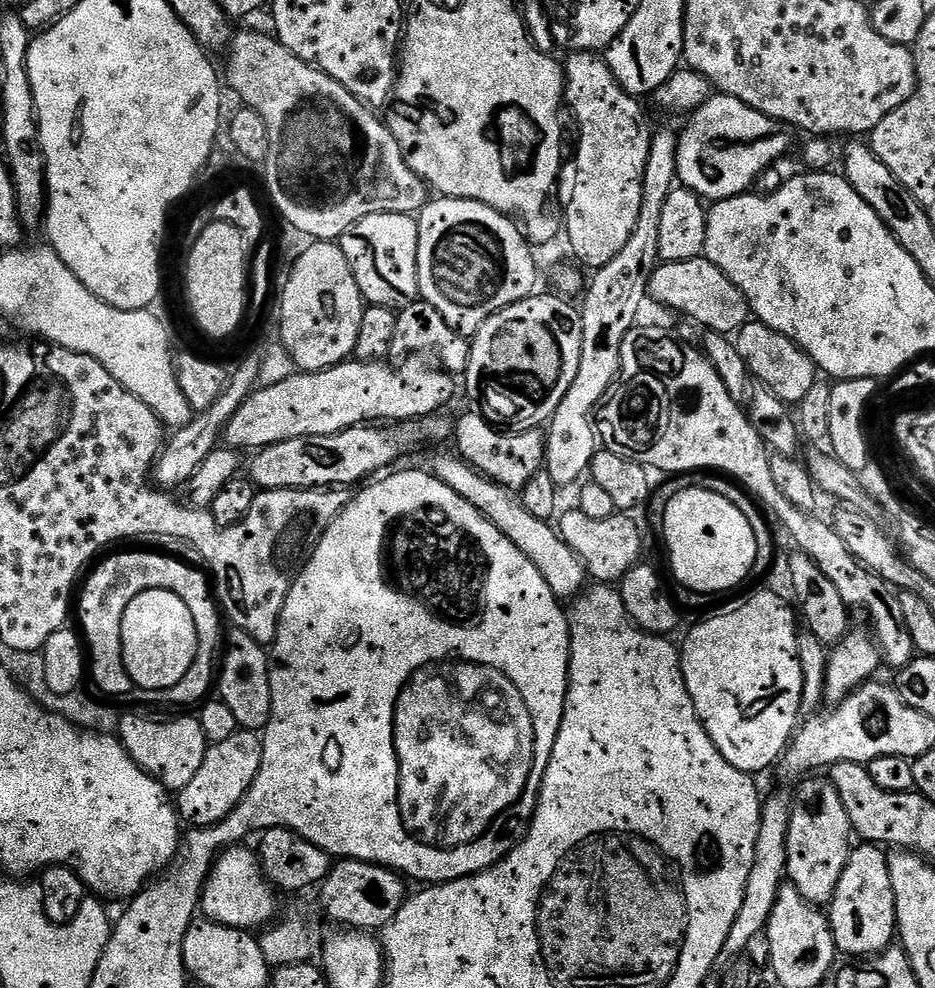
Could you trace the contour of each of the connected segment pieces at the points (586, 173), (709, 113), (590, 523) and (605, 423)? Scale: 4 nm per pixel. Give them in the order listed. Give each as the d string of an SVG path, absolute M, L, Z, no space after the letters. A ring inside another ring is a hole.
M572 52L569 60L563 61L564 69L564 100L572 107L572 116L576 119L576 124L580 127L580 145L576 148L576 185L572 188L572 197L568 200L568 224L566 220L566 236L568 232L568 244L572 247L572 252L581 260L579 263L585 269L595 270L606 266L606 262L610 262L610 258L614 258L614 254L618 254L618 250L622 250L622 246L626 246L630 234L634 234L634 225L638 223L638 210L642 210L642 182L646 174L646 162L650 158L650 150L652 149L653 129L648 129L648 120L644 117L644 108L637 97L629 94L626 89L619 84L614 78L614 74L610 70L607 59L603 55L596 52Z
M713 94L701 108L687 117L688 125L681 131L676 143L676 174L679 183L695 192L697 196L708 202L725 200L731 196L745 195L753 182L776 160L785 159L792 148L793 133L785 125L771 120L766 114L746 106L733 96Z
M572 506L569 512L561 511L558 516L560 537L574 550L574 554L582 562L585 573L592 576L593 581L604 586L612 586L620 582L629 570L641 563L640 551L644 548L644 540L640 537L640 528L631 520L631 515L617 514L610 518L590 518L582 514L579 507Z
M637 326L630 329L626 338L622 338L619 388L620 392L609 390L604 395L598 412L599 423L596 424L596 434L599 443L607 451L622 458L630 458L649 470L657 468L660 472L668 472L664 474L711 470L739 482L773 517L777 516L775 519L789 532L792 544L799 551L805 552L816 563L818 570L822 570L822 574L826 574L830 582L834 582L834 587L838 589L838 594L842 594L849 609L861 608L872 619L870 632L882 653L883 663L889 664L892 670L899 670L914 659L917 650L914 638L910 638L906 617L902 614L902 602L897 589L858 563L854 554L846 550L846 542L838 538L838 534L827 519L819 520L816 514L794 506L794 502L790 502L790 498L786 498L782 490L774 486L774 478L770 478L769 449L749 420L747 411L728 393L726 386L722 386L722 378L718 378L714 366L697 345L695 348L694 345L679 340L674 333L667 332L664 328Z

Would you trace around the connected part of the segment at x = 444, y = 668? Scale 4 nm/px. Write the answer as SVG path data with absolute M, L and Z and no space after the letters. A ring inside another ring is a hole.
M471 662L428 665L419 679L404 685L396 703L394 739L400 763L400 817L409 836L431 848L457 848L484 835L523 794L528 779L533 779L535 737L530 710L505 672Z

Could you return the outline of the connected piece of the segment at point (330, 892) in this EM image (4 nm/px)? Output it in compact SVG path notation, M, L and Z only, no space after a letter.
M340 858L333 863L331 870L323 884L319 885L320 900L324 903L324 912L332 920L337 920L337 925L348 930L382 930L402 910L404 901L408 899L409 889L404 889L405 877L400 873L392 871L391 868L383 868L380 864L371 864L361 860L350 860Z

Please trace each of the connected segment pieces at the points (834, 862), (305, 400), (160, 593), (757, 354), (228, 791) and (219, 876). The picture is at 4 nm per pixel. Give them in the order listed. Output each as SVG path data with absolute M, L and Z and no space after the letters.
M812 774L799 781L792 798L792 817L788 827L788 874L791 887L817 906L827 906L832 902L832 895L838 886L838 878L842 878L842 870L846 870L848 853L854 847L852 823L846 814L846 806L842 806L842 798L838 798L838 790L832 785L831 779L823 775Z
M352 358L320 372L297 370L283 382L266 384L250 393L225 426L223 443L237 450L259 450L294 438L338 434L369 422L403 422L431 417L439 413L436 411L443 404L451 402L456 384L443 367L431 368L420 360L423 359L408 358L393 366L379 360Z
M161 588L146 590L126 606L120 645L133 685L137 689L160 692L182 682L186 670L190 670L190 662L194 662L198 646L194 617L178 594Z
M749 319L747 324L735 333L734 343L738 354L742 354L742 362L746 362L749 372L763 387L768 388L783 404L798 406L810 386L818 379L818 369L810 356L786 334L766 326L761 320Z
M243 730L230 734L223 742L209 744L206 758L202 758L202 766L198 766L198 774L194 774L175 797L181 821L192 828L208 828L224 821L250 790L262 766L263 749L264 741L257 733Z
M248 846L226 848L216 857L208 879L204 881L204 891L200 893L199 911L207 919L227 928L260 930L276 916L277 893L260 867L257 853L244 847Z

